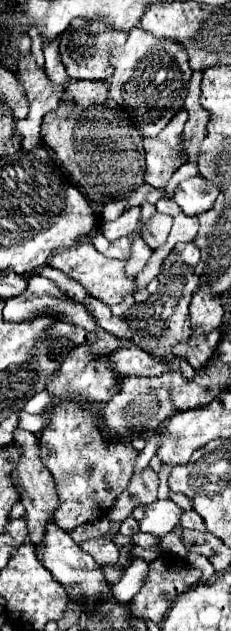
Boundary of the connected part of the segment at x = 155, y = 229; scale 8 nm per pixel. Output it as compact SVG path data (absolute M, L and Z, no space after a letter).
M155 213L147 223L141 221L139 231L141 231L145 243L147 243L151 249L157 249L157 247L161 247L161 245L167 241L167 235L169 235L171 223L173 223L173 217L169 217L169 215L161 215L161 213Z

